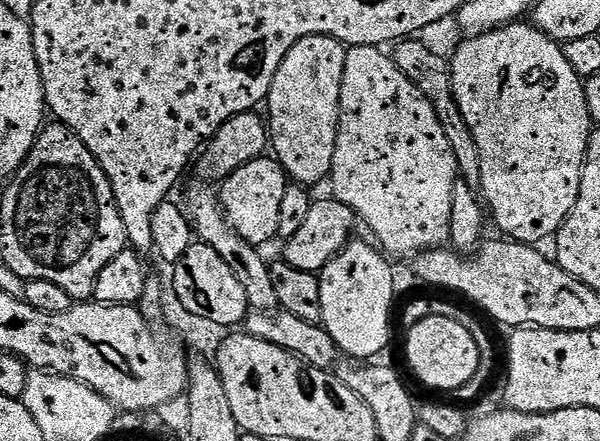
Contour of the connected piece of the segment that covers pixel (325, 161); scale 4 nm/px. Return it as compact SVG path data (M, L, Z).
M311 35L310 37L302 37L302 41L298 41L294 45L294 49L290 49L286 53L286 57L282 61L282 65L278 65L278 73L274 73L274 85L270 89L266 100L266 108L268 107L268 115L266 114L266 122L268 124L268 133L270 136L270 151L274 158L284 167L284 172L288 174L289 180L293 183L302 183L305 187L315 188L315 183L320 183L329 178L334 165L334 149L338 141L338 125L340 124L340 90L342 89L342 73L344 72L344 52L346 48L334 37L329 35Z

